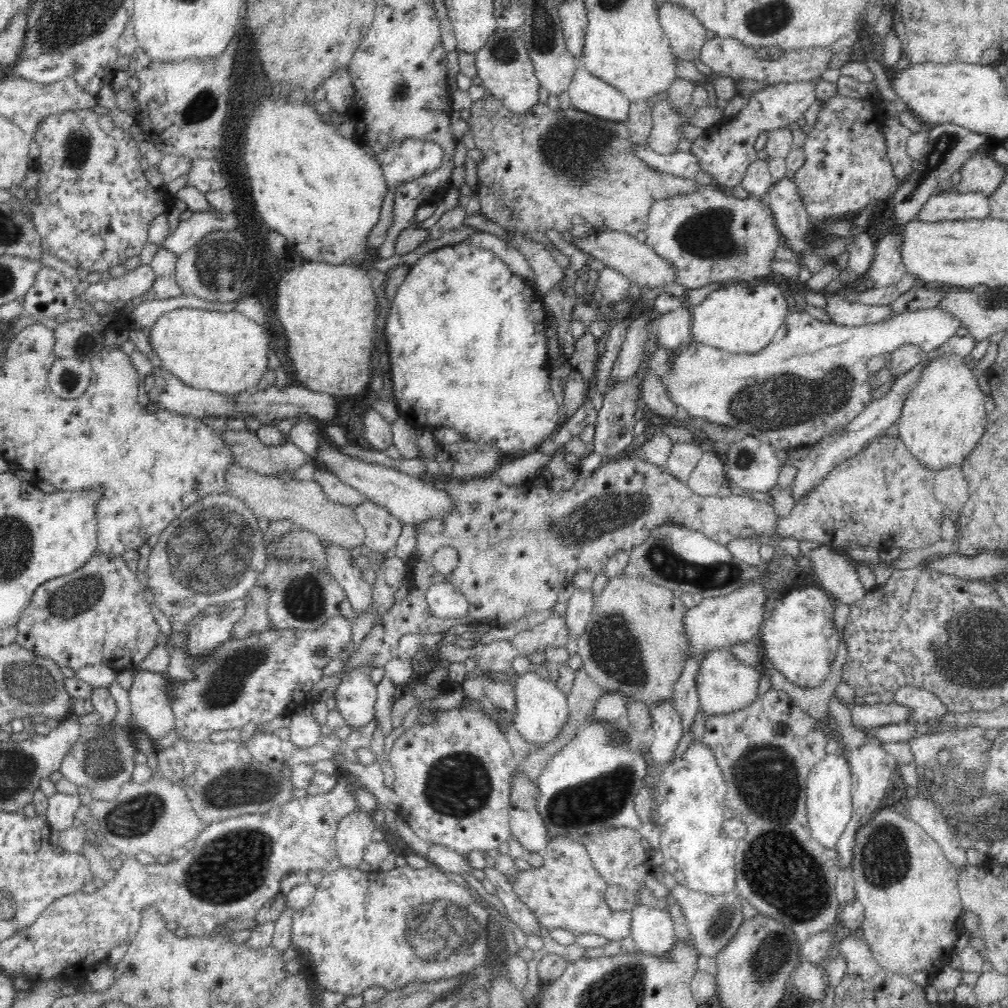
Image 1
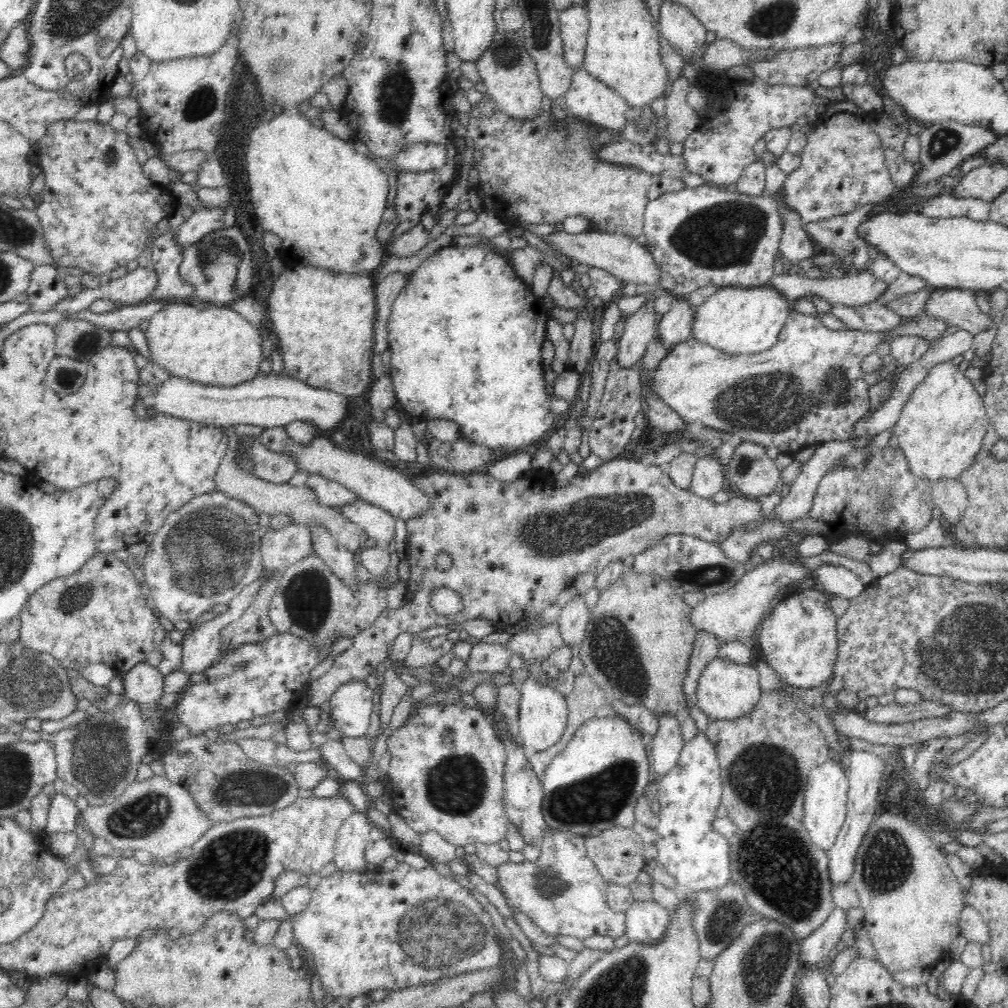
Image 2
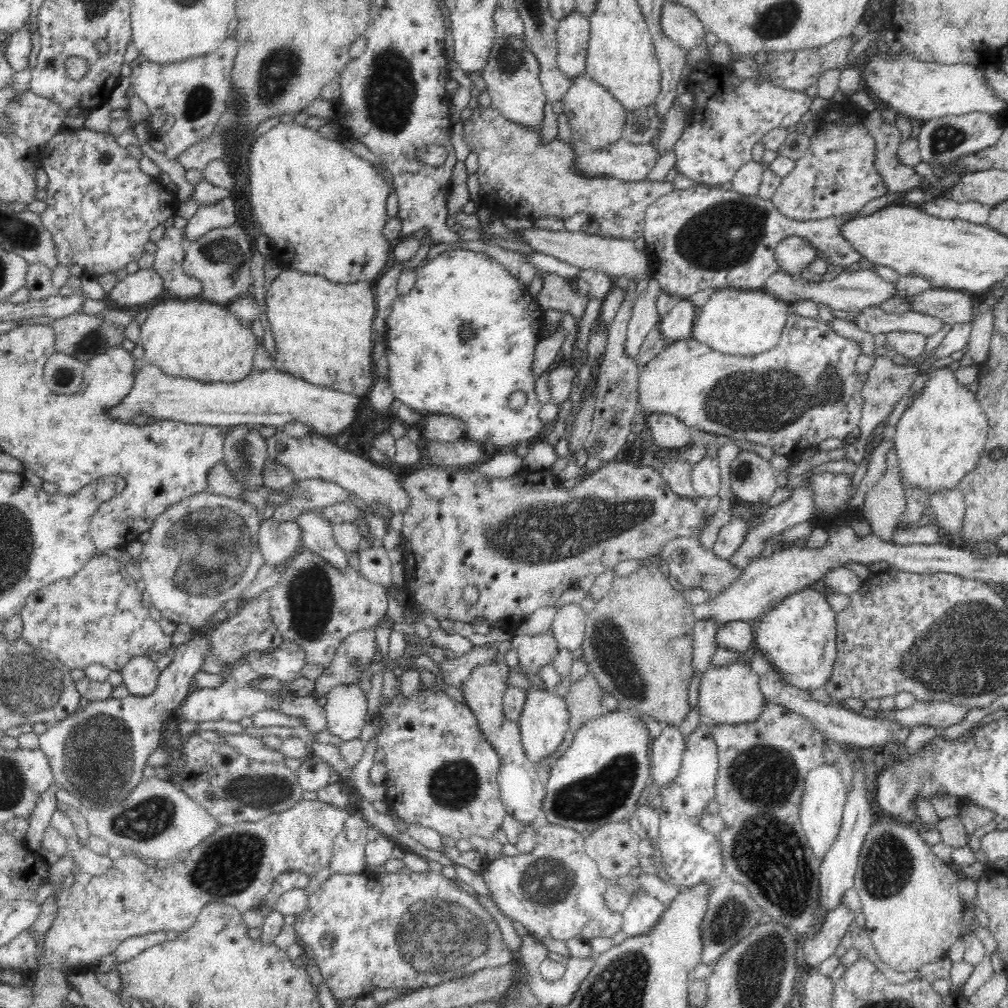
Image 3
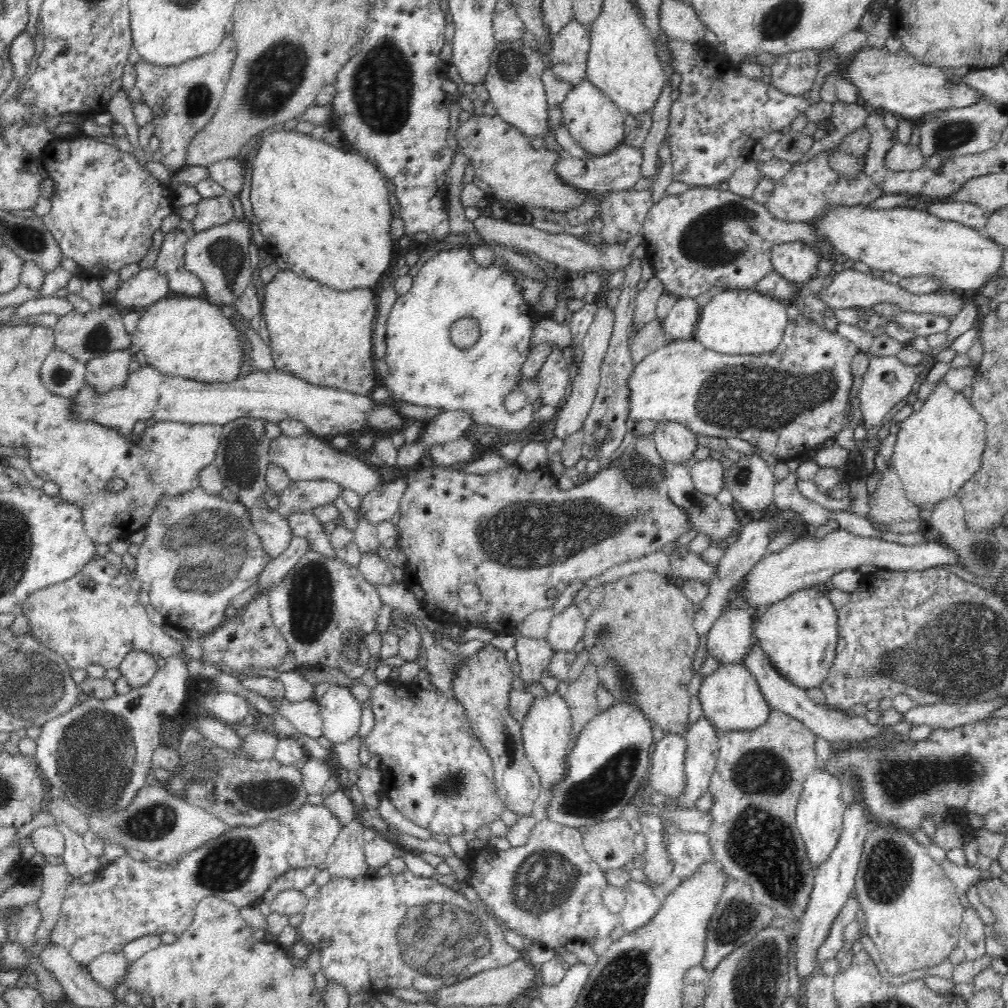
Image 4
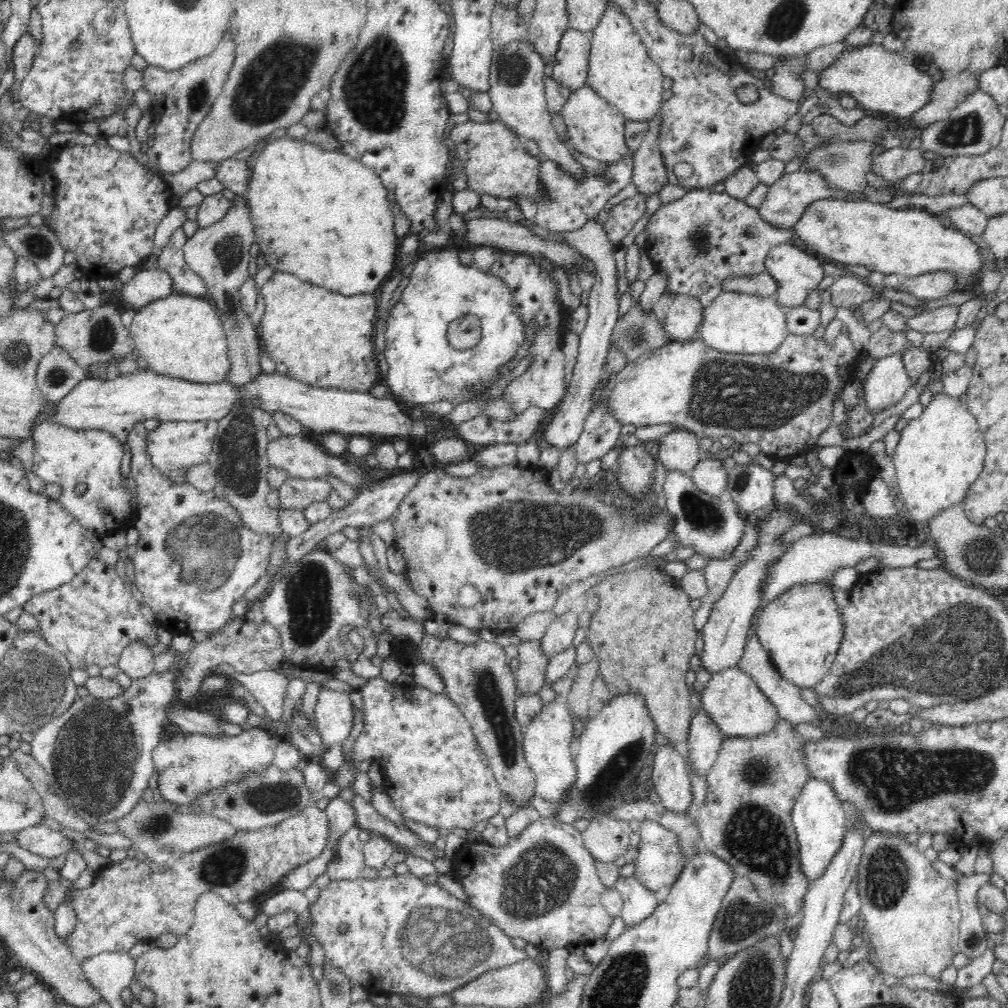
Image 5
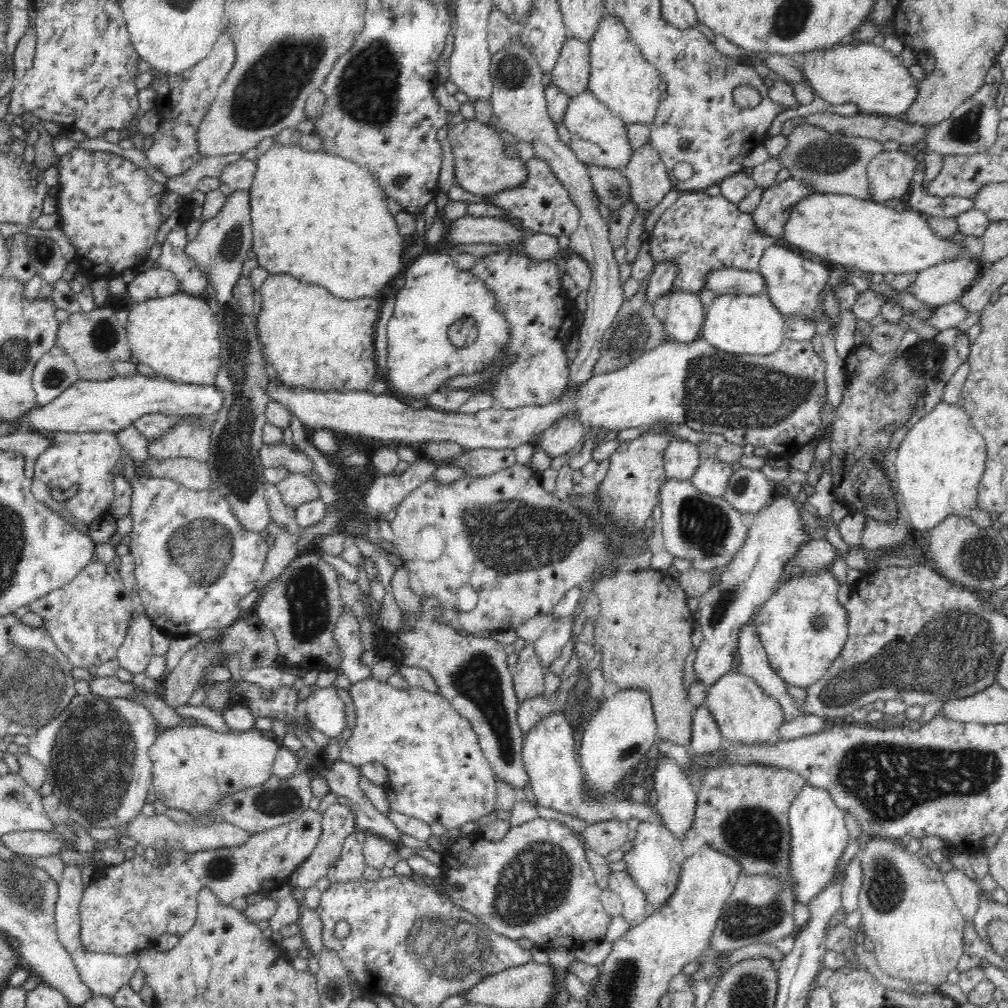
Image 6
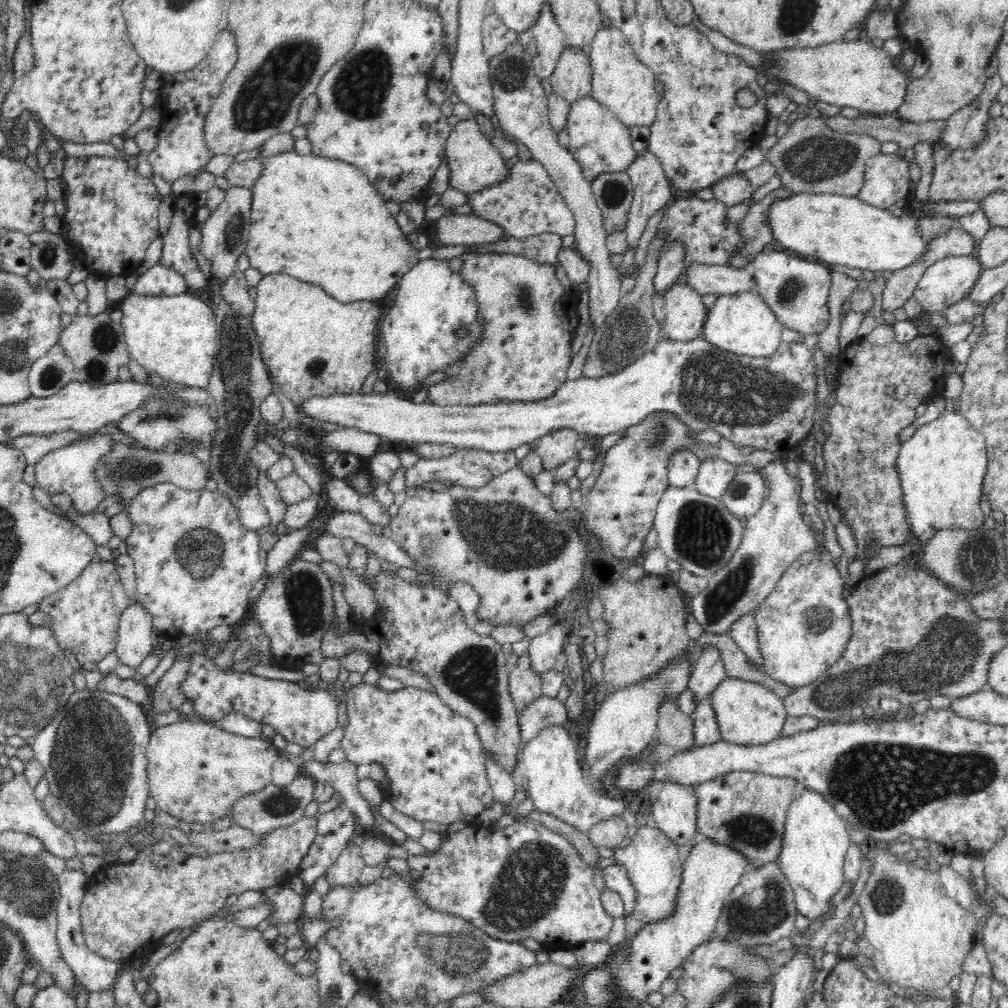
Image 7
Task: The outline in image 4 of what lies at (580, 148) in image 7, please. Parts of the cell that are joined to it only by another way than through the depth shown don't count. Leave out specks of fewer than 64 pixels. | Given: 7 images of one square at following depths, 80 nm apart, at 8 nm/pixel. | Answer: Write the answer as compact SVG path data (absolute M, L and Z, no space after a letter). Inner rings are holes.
M587 78L582 79L568 91L560 107L563 124L570 131L572 138L576 139L577 143L590 155L611 153L626 136L625 113Z

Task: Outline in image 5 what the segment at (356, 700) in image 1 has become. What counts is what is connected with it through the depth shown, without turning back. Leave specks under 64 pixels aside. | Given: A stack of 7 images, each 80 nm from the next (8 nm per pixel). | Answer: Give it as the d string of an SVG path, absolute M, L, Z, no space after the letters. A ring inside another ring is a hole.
M322 689L314 710L317 731L326 746L342 743L354 726L353 703L346 692Z

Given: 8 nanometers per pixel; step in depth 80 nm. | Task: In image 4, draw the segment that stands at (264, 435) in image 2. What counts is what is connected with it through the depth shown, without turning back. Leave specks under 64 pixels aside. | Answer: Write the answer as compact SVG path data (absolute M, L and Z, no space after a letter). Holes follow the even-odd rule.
M281 433L271 440L269 456L271 463L280 466L294 481L332 481L338 483L343 489L354 490L361 497L385 484L382 475L374 470L371 464L365 464L362 460L332 447L330 443L324 441L323 437L316 437L309 433L301 436Z

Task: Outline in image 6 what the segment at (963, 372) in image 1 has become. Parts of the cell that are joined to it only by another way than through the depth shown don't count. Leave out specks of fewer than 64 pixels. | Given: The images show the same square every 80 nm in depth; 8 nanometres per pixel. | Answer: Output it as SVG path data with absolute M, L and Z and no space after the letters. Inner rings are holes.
M940 401L932 408L930 414L926 414L908 429L907 435L894 450L893 462L896 466L895 481L899 496L908 511L910 524L916 530L930 532L940 521L950 515L964 515L980 528L990 526L990 520L994 519L994 515L984 512L976 505L979 484L982 481L980 478L987 469L987 442L979 432L976 432L976 427L966 411L956 403Z

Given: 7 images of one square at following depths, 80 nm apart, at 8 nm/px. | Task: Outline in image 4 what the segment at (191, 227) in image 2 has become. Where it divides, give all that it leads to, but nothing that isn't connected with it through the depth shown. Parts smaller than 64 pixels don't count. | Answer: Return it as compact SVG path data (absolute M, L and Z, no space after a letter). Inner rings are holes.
M229 194L202 199L197 207L196 218L192 221L194 234L216 225L225 224L234 218L234 209Z

